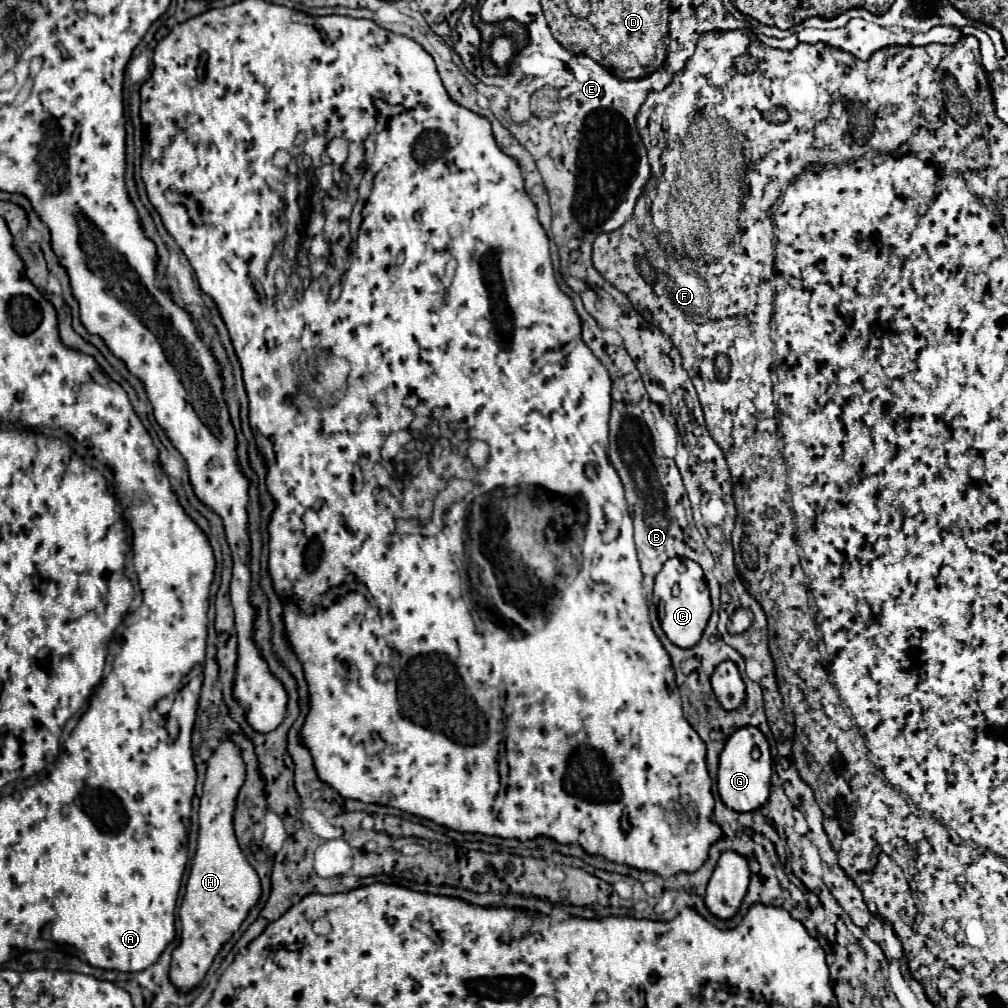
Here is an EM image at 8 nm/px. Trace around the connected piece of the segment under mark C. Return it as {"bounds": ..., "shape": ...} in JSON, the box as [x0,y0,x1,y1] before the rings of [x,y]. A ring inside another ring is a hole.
{"bounds":[654,558,712,648],"shape":[[[670,558],[656,576],[654,604],[658,604],[658,608],[660,608],[660,618],[662,618],[660,622],[662,622],[662,630],[666,632],[668,640],[682,648],[694,646],[698,642],[698,638],[702,636],[702,630],[712,612],[710,592],[708,592],[702,568],[694,560],[688,560],[688,558]],[[674,584],[680,586],[678,596],[672,594]]]}

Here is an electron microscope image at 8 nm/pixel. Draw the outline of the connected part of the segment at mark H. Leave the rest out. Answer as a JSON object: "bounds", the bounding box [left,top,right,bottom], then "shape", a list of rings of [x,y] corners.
{"bounds":[170,740,260,990],"shape":[[[220,740],[220,746],[214,750],[210,762],[208,762],[208,772],[204,780],[204,794],[200,798],[200,832],[198,832],[198,846],[196,854],[192,860],[186,892],[178,910],[180,922],[182,922],[182,936],[180,944],[172,952],[172,968],[170,968],[170,980],[178,990],[190,990],[194,988],[204,974],[208,972],[214,956],[220,952],[222,944],[230,940],[230,936],[240,928],[244,922],[248,910],[258,902],[260,898],[260,878],[256,870],[246,862],[236,838],[234,838],[234,828],[232,828],[232,816],[234,816],[234,798],[238,796],[238,786],[242,786],[244,770],[242,770],[242,758],[238,758],[238,746],[232,742]]]}

